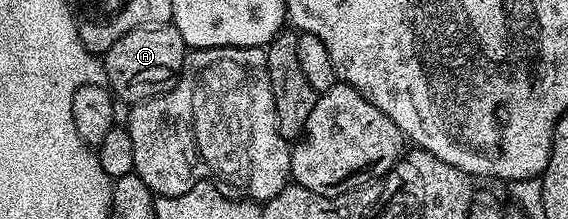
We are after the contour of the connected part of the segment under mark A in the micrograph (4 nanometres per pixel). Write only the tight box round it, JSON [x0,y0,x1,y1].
[103,23,186,106]

